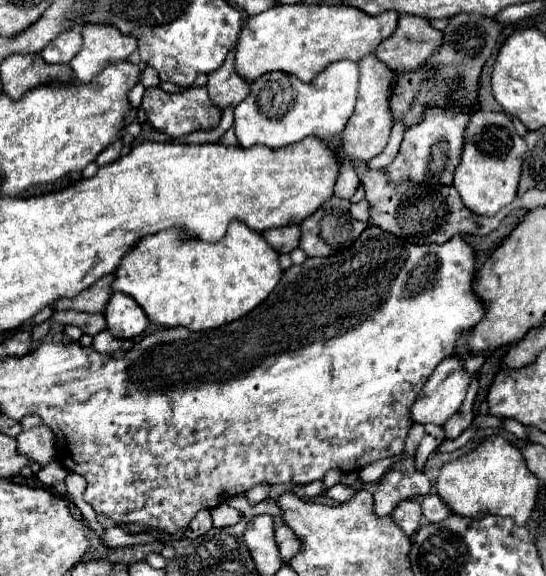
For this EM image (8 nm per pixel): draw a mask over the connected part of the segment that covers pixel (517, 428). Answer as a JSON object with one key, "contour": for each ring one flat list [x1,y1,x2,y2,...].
{"contour":[[504,418,503,427,506,431,517,436,518,440,529,440,526,426,522,425,521,423,518,423,516,420]]}

